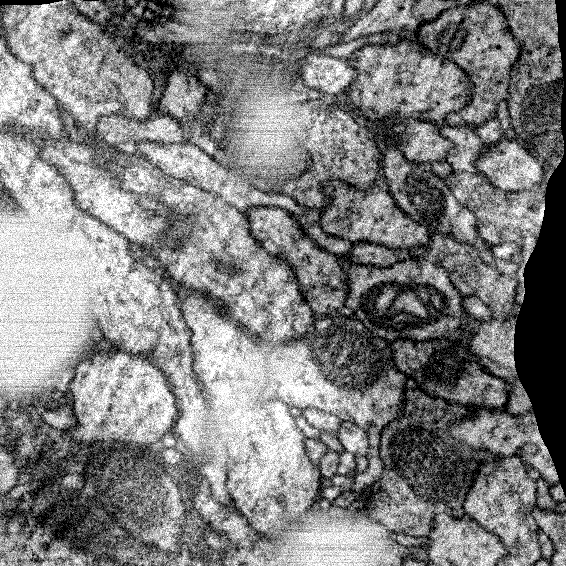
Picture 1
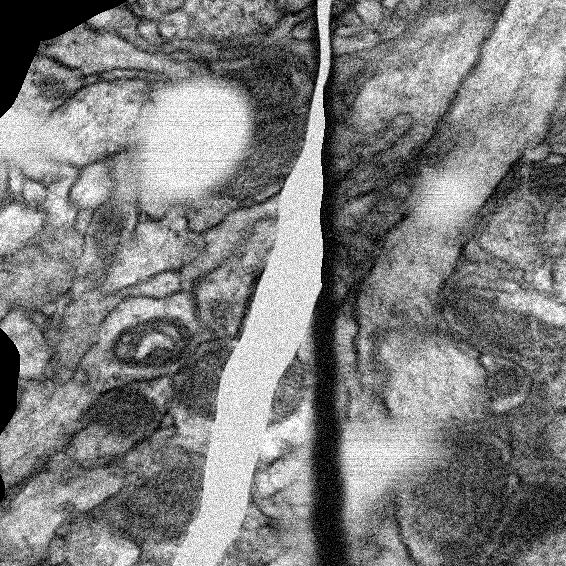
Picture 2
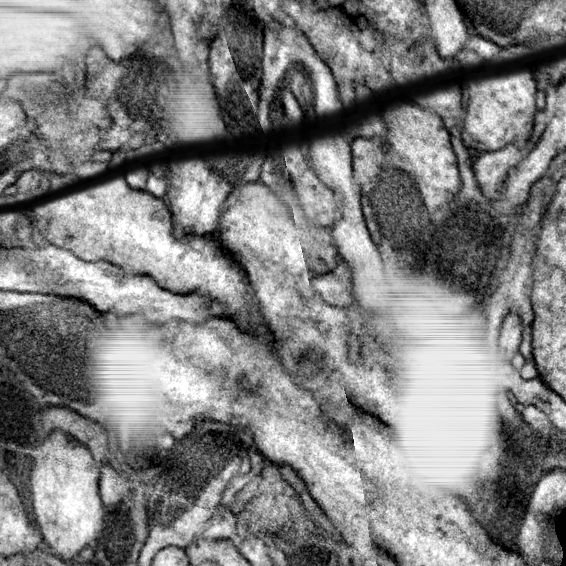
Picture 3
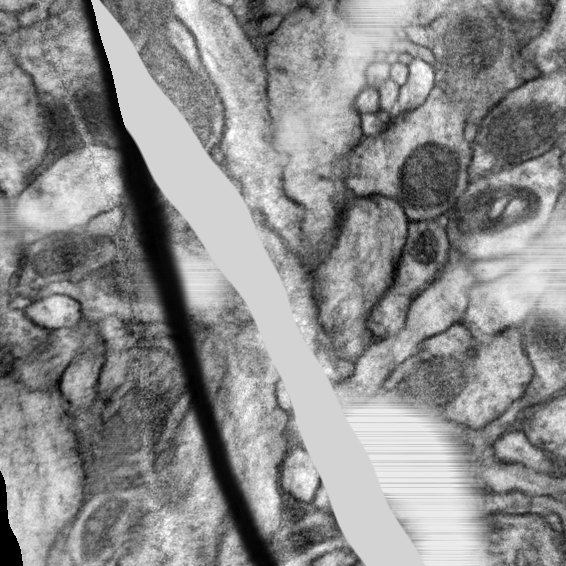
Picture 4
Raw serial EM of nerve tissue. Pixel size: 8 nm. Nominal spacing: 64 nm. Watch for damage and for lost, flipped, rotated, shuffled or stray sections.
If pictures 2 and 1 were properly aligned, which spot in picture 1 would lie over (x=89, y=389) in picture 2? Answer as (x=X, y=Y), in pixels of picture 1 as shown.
(x=483, y=337)

